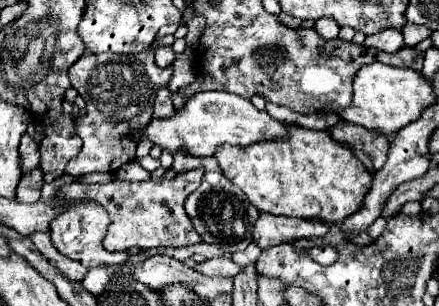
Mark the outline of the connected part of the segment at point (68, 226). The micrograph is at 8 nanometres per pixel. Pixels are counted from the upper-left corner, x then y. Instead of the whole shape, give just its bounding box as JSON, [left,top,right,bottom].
[50,201,128,267]

